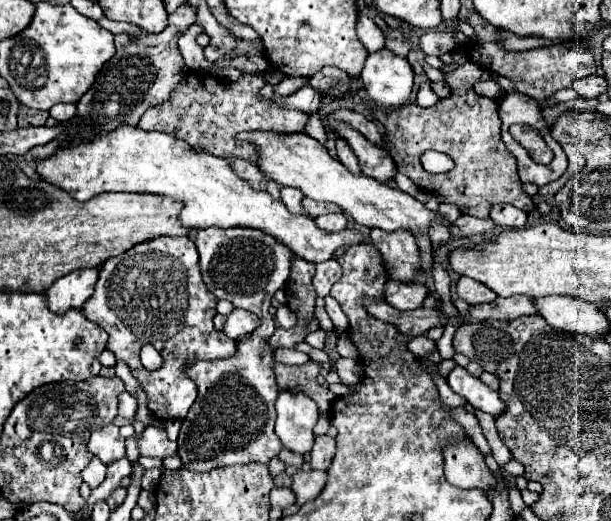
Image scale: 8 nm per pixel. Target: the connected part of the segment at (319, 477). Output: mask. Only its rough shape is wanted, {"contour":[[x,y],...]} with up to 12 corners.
{"contour":[[296,471],[296,505],[314,499],[326,483],[326,471]]}

